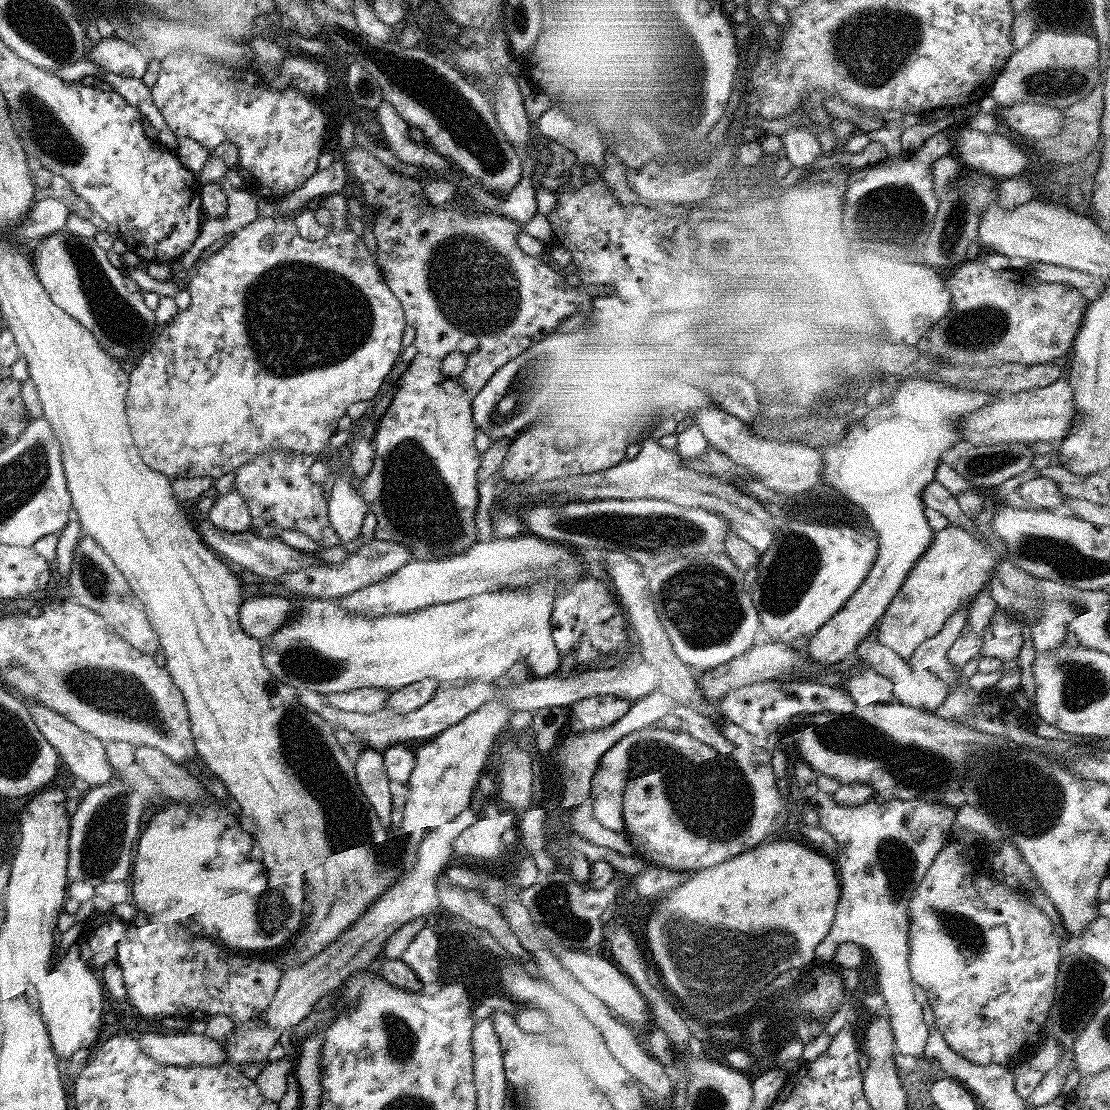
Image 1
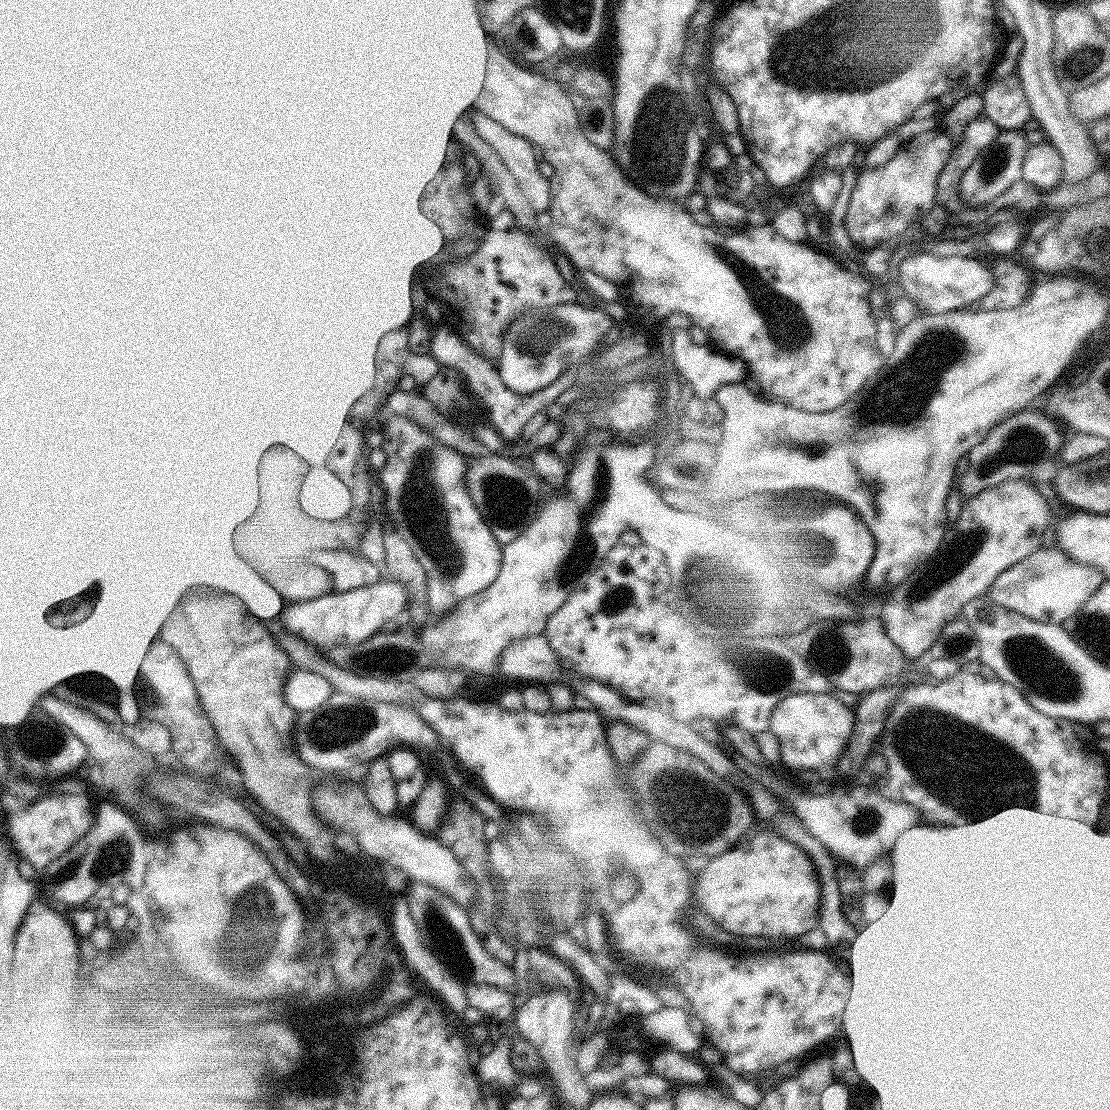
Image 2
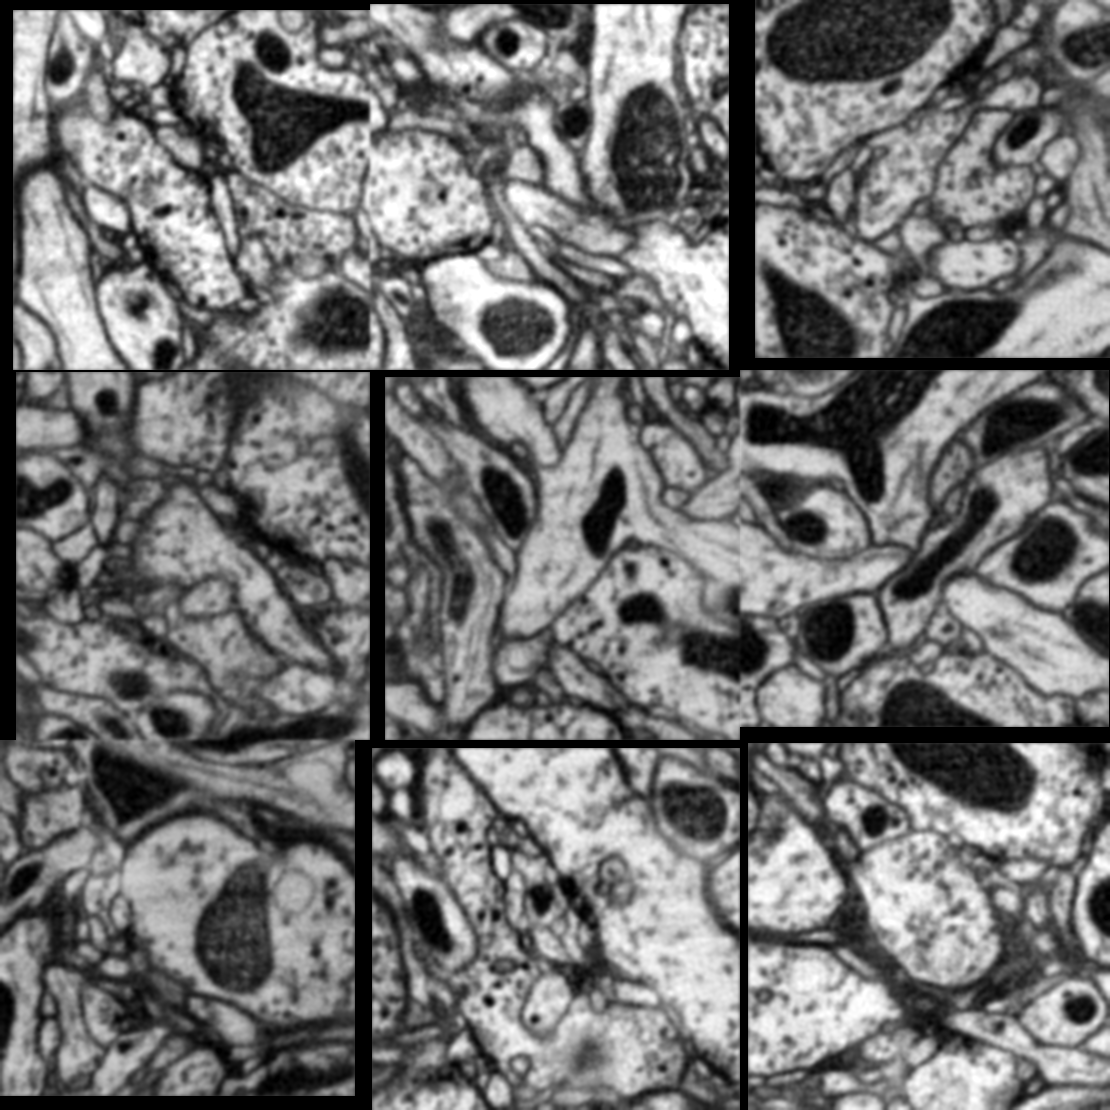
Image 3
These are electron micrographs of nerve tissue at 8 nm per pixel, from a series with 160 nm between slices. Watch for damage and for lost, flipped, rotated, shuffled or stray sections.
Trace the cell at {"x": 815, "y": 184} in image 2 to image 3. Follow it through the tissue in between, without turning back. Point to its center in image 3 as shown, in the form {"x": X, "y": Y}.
{"x": 842, "y": 194}

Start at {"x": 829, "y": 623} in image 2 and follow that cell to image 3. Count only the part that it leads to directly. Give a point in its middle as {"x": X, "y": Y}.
{"x": 839, "y": 634}

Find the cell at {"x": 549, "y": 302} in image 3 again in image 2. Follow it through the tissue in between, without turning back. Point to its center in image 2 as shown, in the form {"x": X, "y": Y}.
{"x": 543, "y": 342}

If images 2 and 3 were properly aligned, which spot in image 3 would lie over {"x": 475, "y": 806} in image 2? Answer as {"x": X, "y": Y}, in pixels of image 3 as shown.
{"x": 476, "y": 813}

